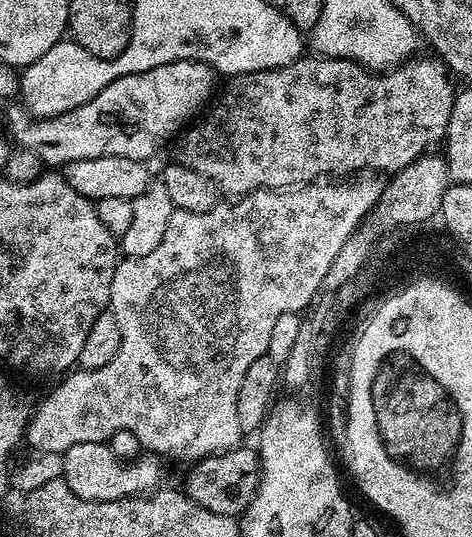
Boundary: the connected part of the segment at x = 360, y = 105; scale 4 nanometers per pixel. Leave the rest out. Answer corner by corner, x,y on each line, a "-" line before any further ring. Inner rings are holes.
300,57
295,63
288,64
287,67
277,67
267,71
253,71
247,75
231,78
227,82
230,84
227,85
226,92
222,96
220,96
221,94
217,96
217,99
219,98
218,104
216,104
216,99
213,106
197,122
187,126
184,134
177,140
177,143
179,142
178,155
176,155
177,163
188,169
196,169
196,173
208,177
208,181
212,181
218,186
219,192
223,196
241,197
250,194
252,191
263,189
290,189
295,185
309,185
321,180
323,178
321,175
350,175
353,171
386,171
385,173
393,173
404,169
405,166
410,165
422,155
433,152
437,148
434,146
437,143
439,146
445,140
448,117
452,117
456,87
450,84
450,79
452,80
451,72
441,59
437,57
429,57
430,59
411,57
405,63
398,64
397,67
375,73
358,63
353,63
350,59
306,58

